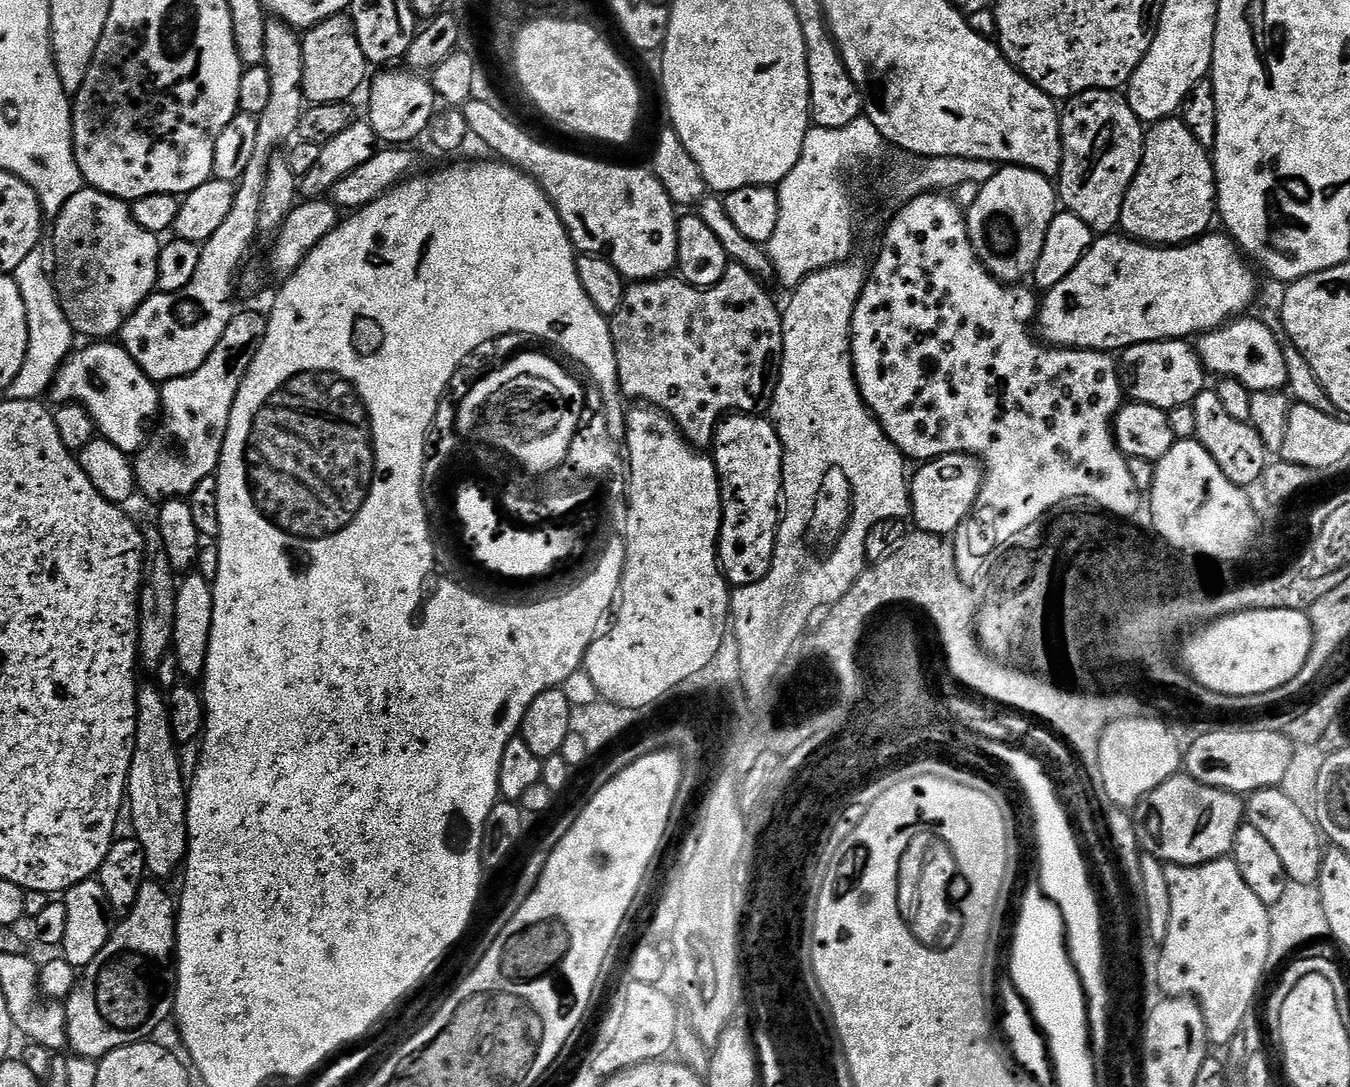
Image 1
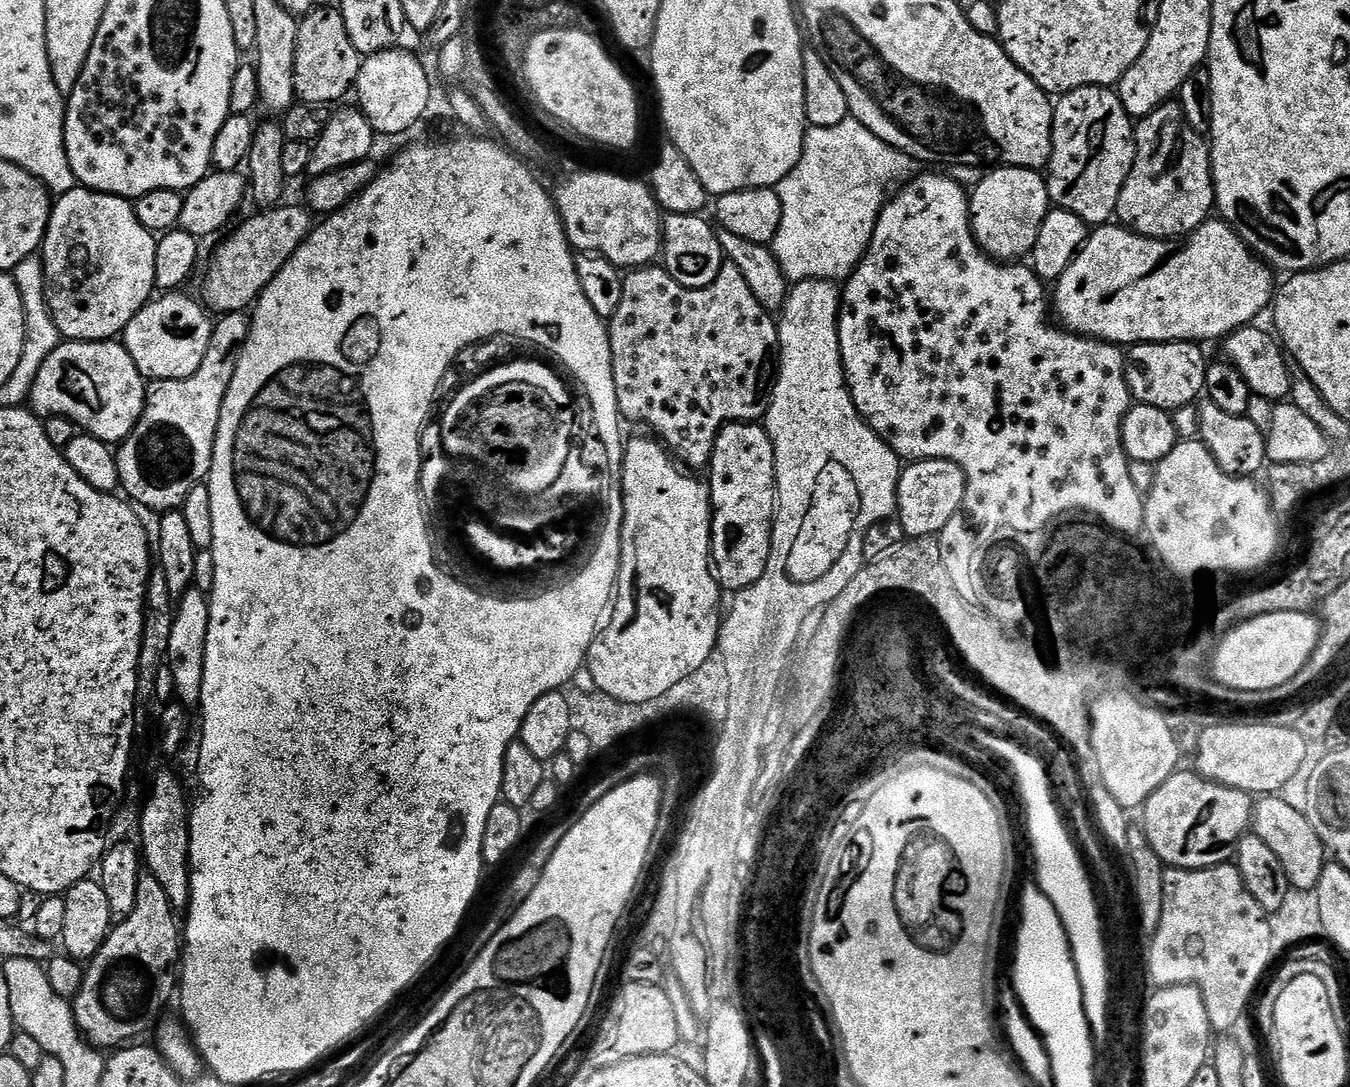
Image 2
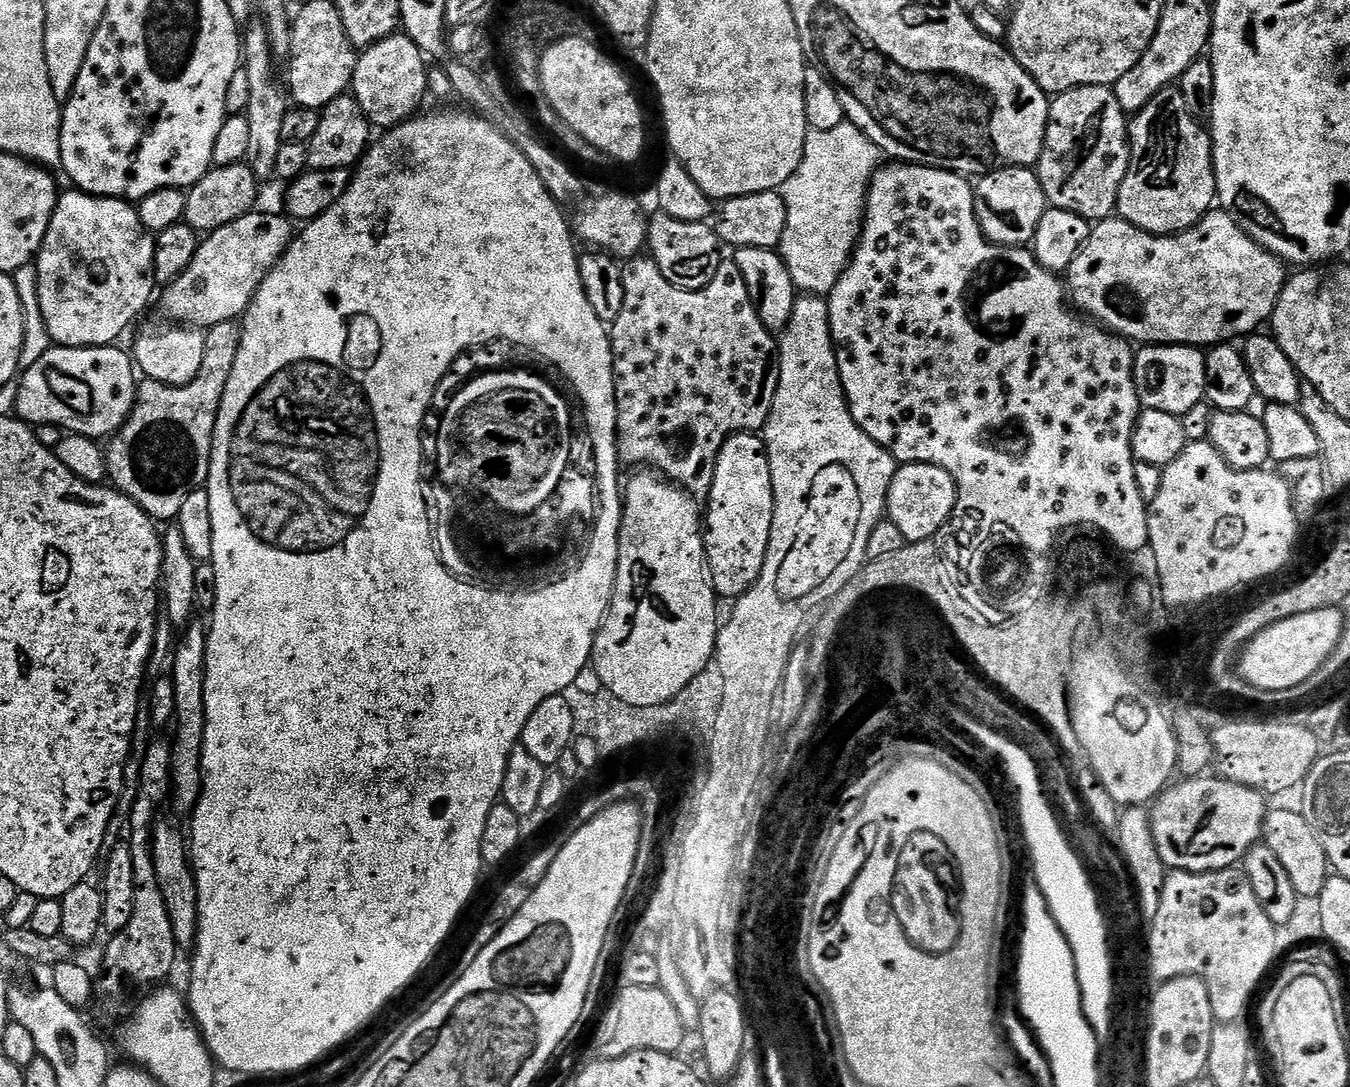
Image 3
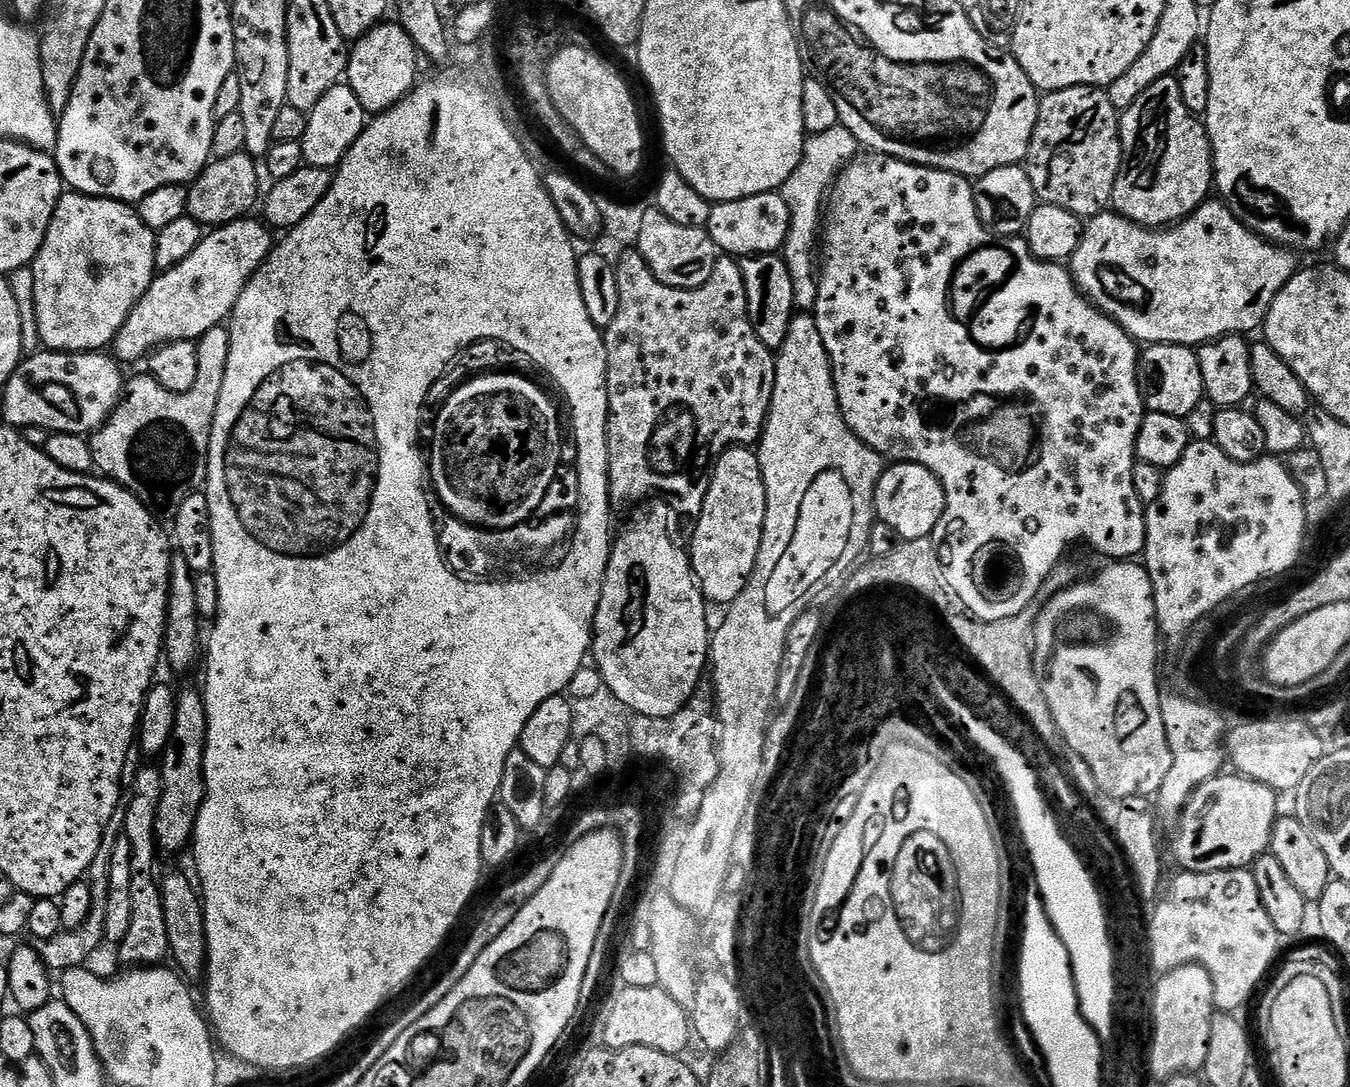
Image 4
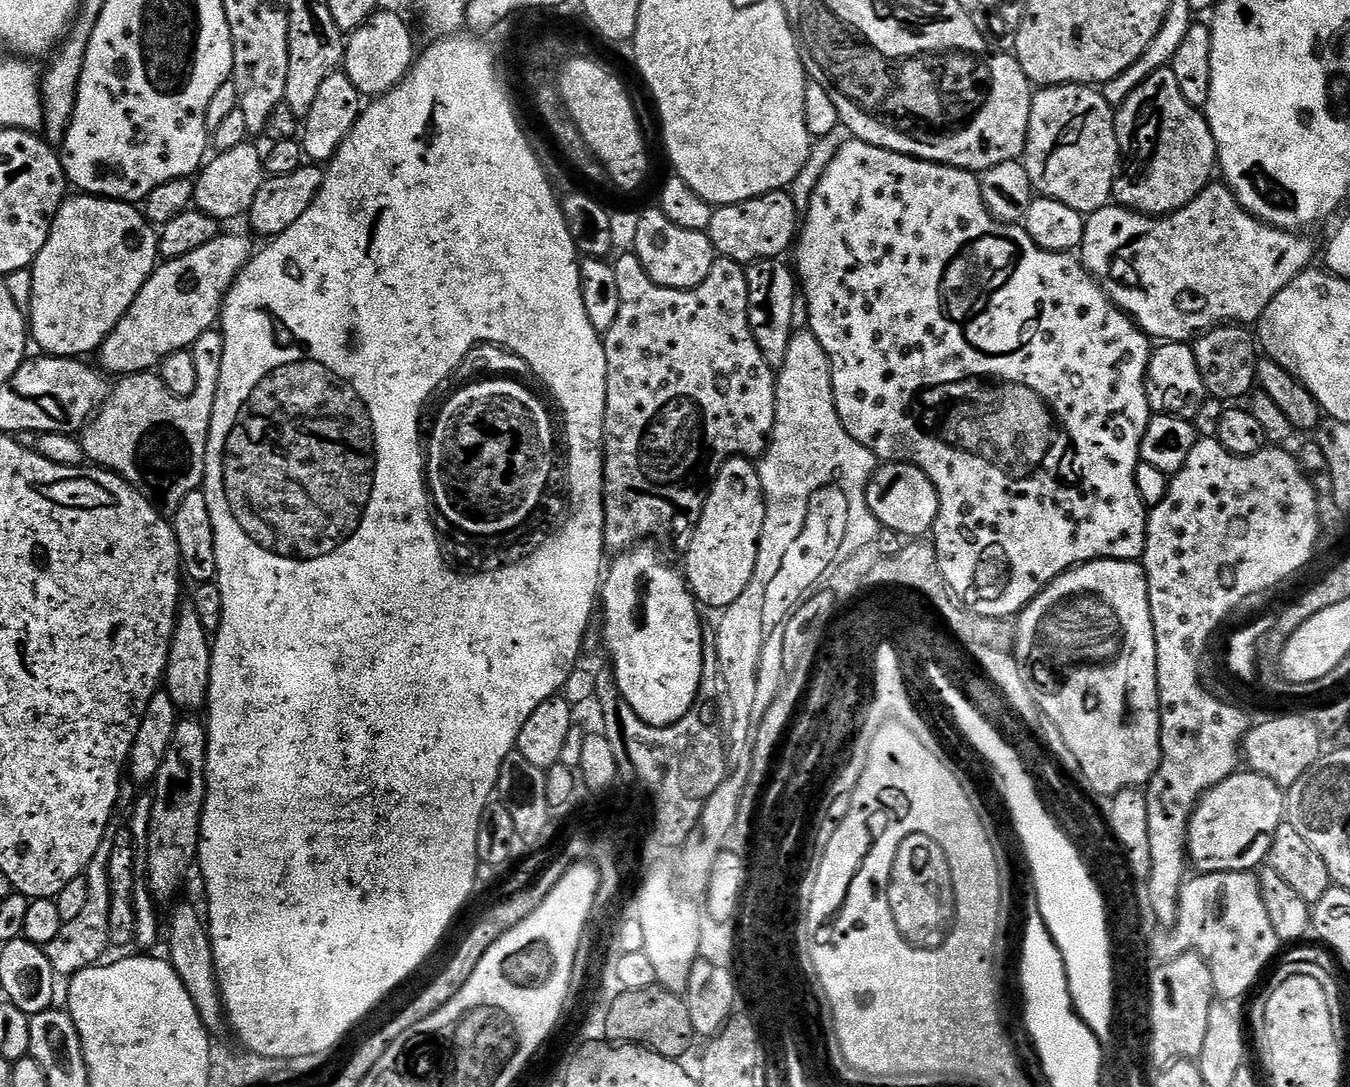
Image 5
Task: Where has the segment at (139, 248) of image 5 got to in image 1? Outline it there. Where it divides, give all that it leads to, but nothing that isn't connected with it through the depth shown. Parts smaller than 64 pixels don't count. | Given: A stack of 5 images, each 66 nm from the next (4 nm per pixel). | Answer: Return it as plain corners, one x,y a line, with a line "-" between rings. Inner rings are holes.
87,186
62,206
53,224
60,267
54,272
54,283
73,333
92,336
88,338
115,337
141,302
157,291
161,237
142,230
125,201

